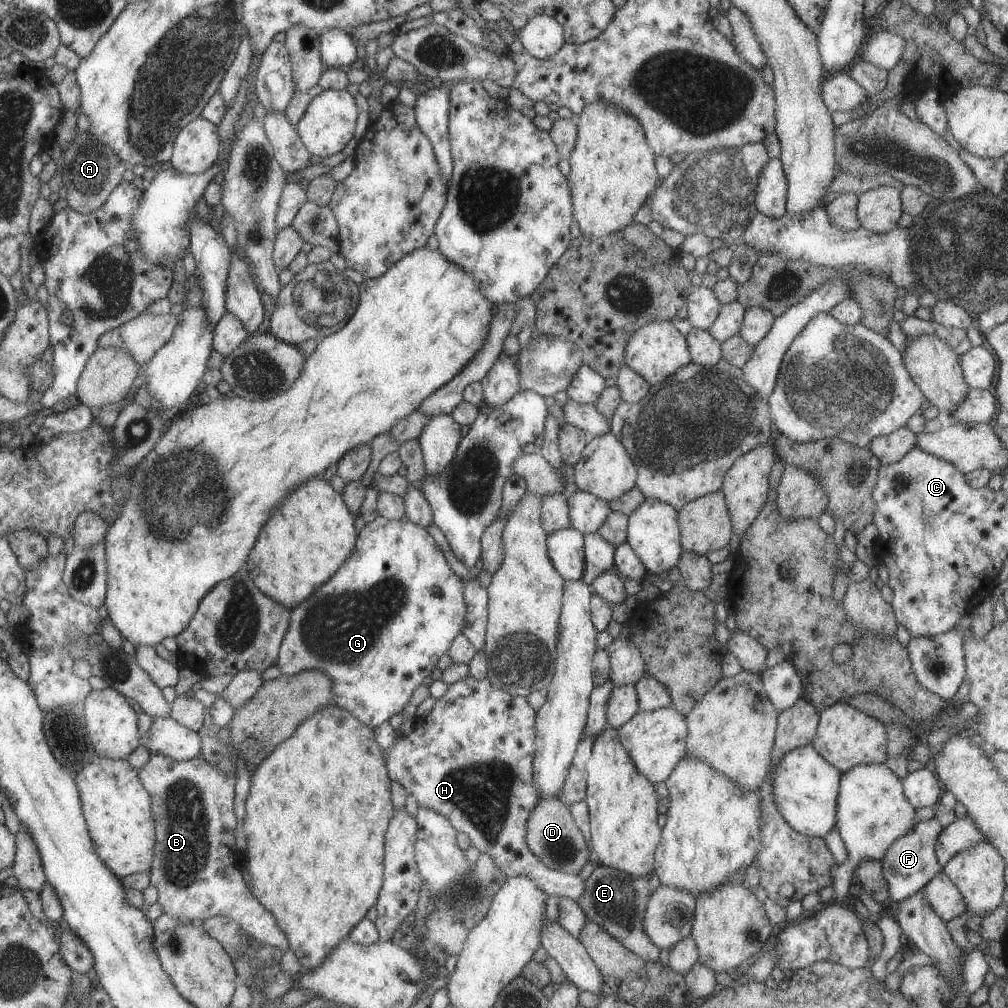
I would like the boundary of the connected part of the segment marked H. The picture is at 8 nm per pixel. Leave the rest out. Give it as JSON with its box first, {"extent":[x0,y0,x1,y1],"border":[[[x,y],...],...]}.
{"extent":[386,675,584,900],"border":[[[469,675],[458,680],[454,683],[447,685],[446,693],[438,699],[434,700],[434,704],[430,712],[425,718],[414,720],[414,730],[408,735],[402,735],[396,737],[396,741],[386,750],[386,769],[388,770],[388,777],[390,780],[395,780],[403,786],[406,794],[411,794],[415,798],[415,802],[418,807],[431,809],[433,812],[440,814],[445,817],[451,823],[451,826],[457,832],[465,832],[471,846],[475,846],[477,850],[487,855],[494,864],[495,868],[499,869],[506,878],[516,876],[526,876],[531,879],[533,884],[539,890],[542,890],[547,896],[554,894],[558,897],[567,897],[569,900],[578,899],[584,889],[584,881],[580,880],[577,875],[568,875],[548,869],[545,865],[541,864],[540,860],[537,860],[531,851],[528,849],[527,843],[525,842],[524,836],[526,831],[526,820],[530,815],[531,809],[537,804],[540,799],[540,792],[535,786],[532,780],[532,758],[534,751],[534,736],[535,736],[535,715],[536,710],[529,706],[525,696],[517,695],[511,696],[501,690],[495,690],[491,687],[491,683],[485,679],[475,680]]]}

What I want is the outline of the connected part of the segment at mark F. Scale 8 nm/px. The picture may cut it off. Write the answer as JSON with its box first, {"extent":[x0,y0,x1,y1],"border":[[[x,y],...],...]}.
{"extent":[880,817,942,905],"border":[[[935,817],[920,821],[914,824],[907,834],[895,839],[886,850],[880,863],[883,878],[887,883],[888,897],[893,905],[911,896],[914,892],[921,891],[927,881],[942,870],[934,851],[935,841],[942,828],[942,824]]]}

